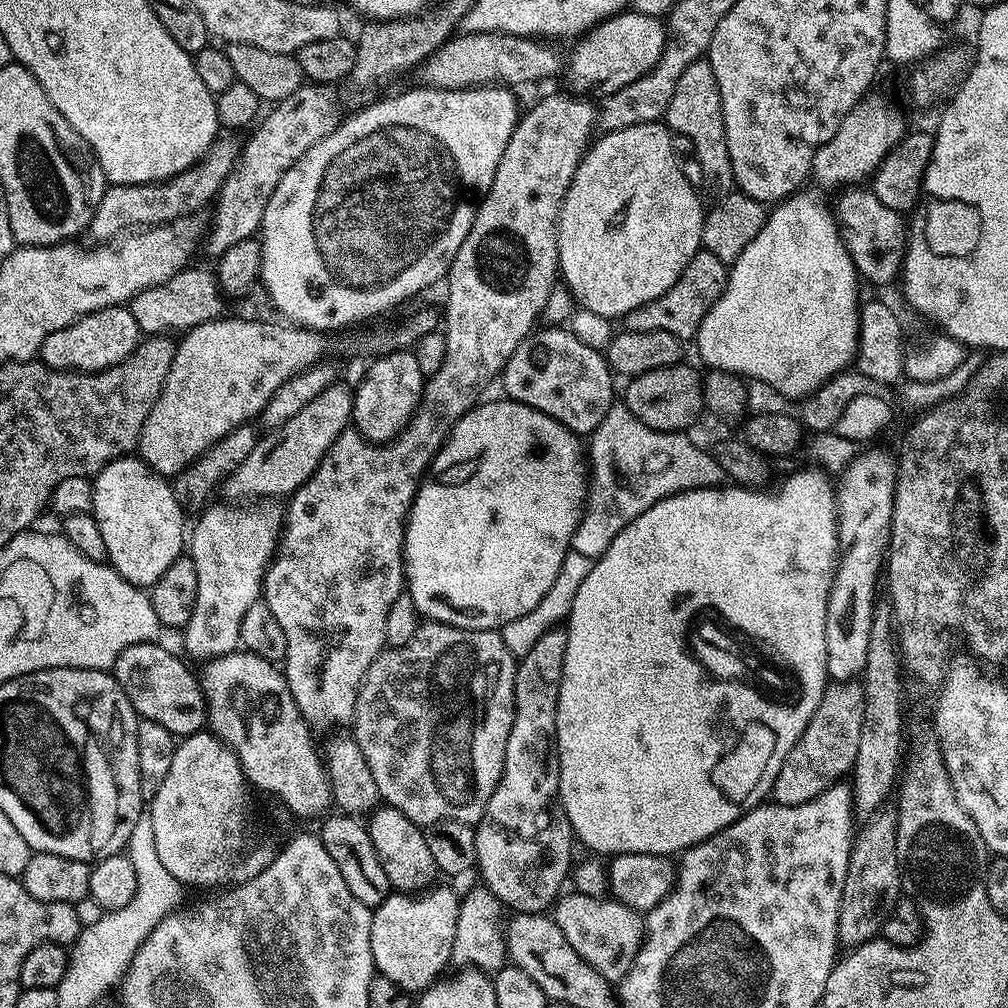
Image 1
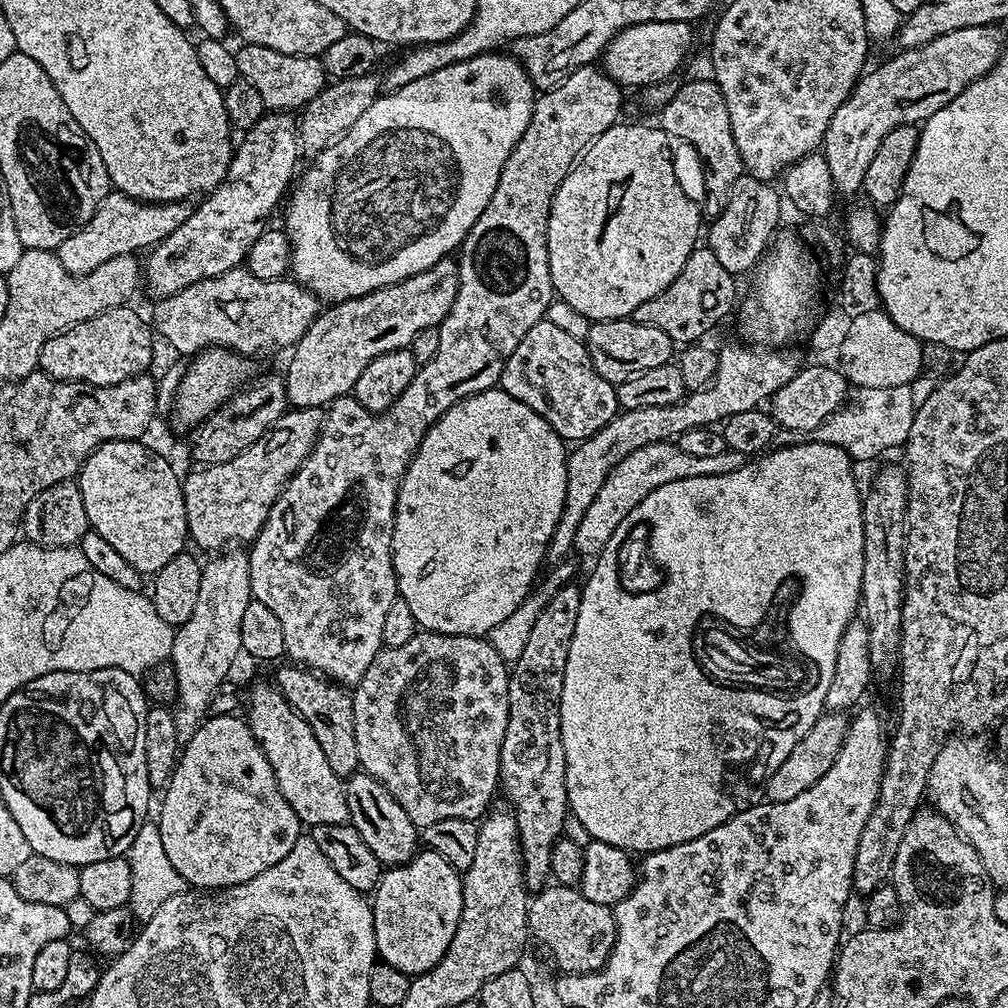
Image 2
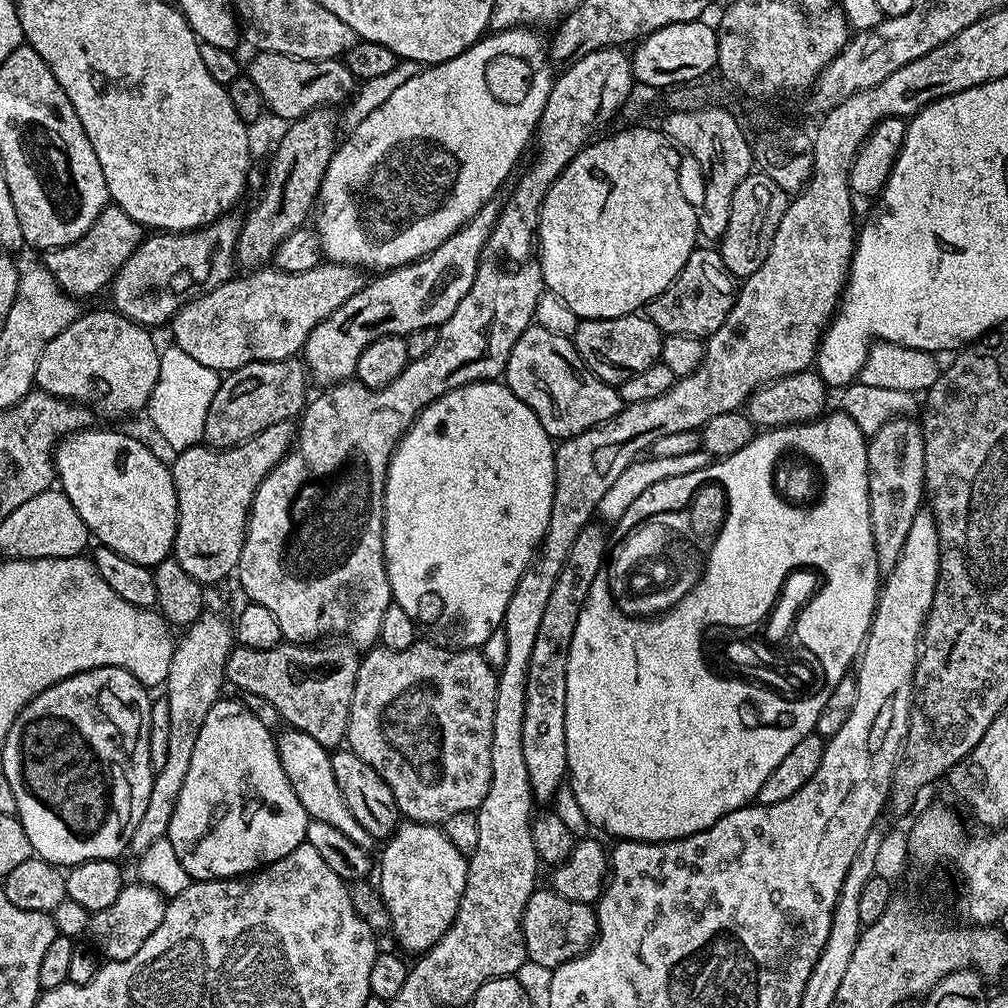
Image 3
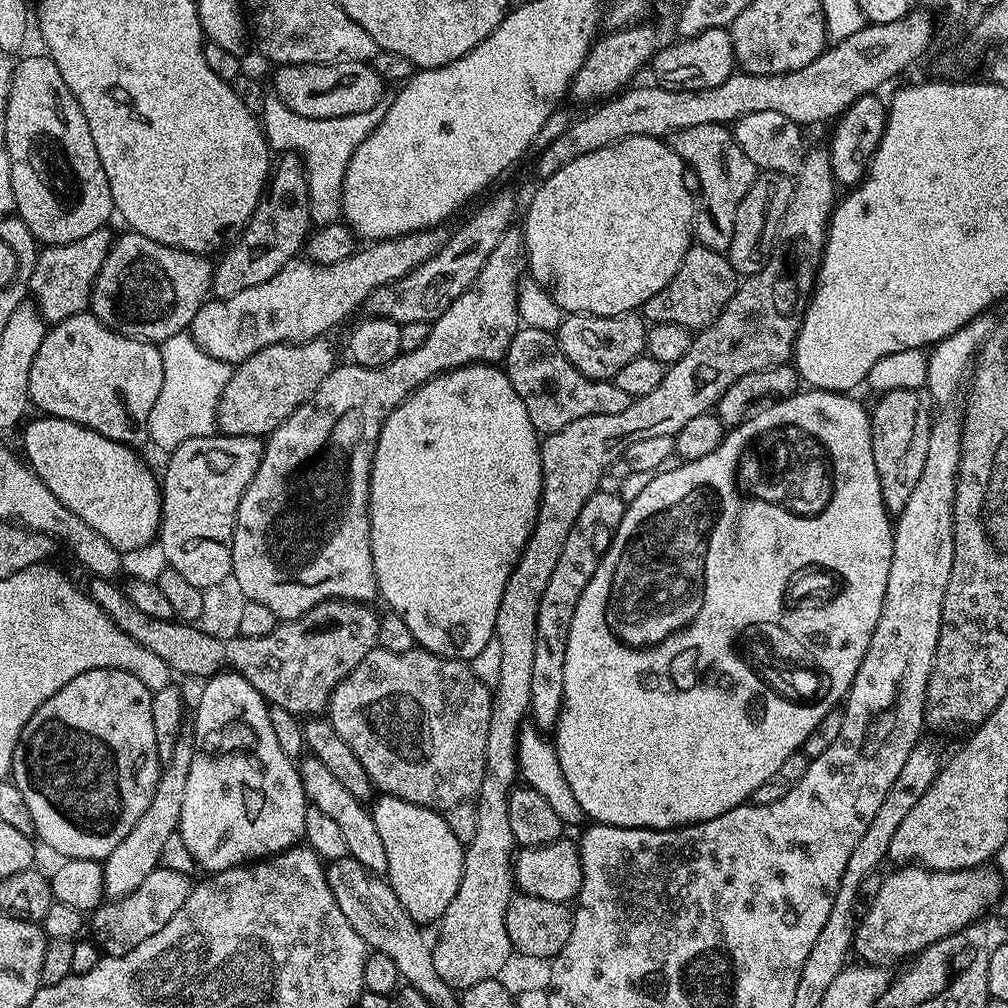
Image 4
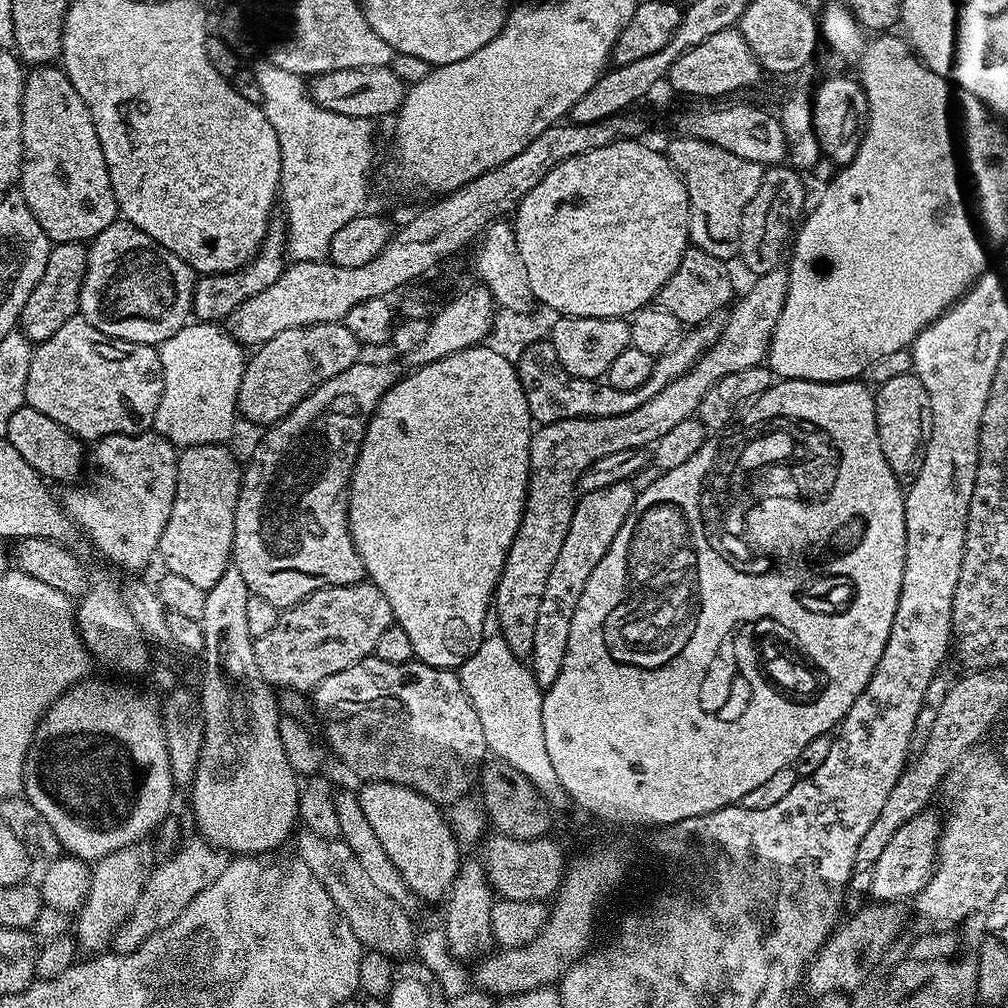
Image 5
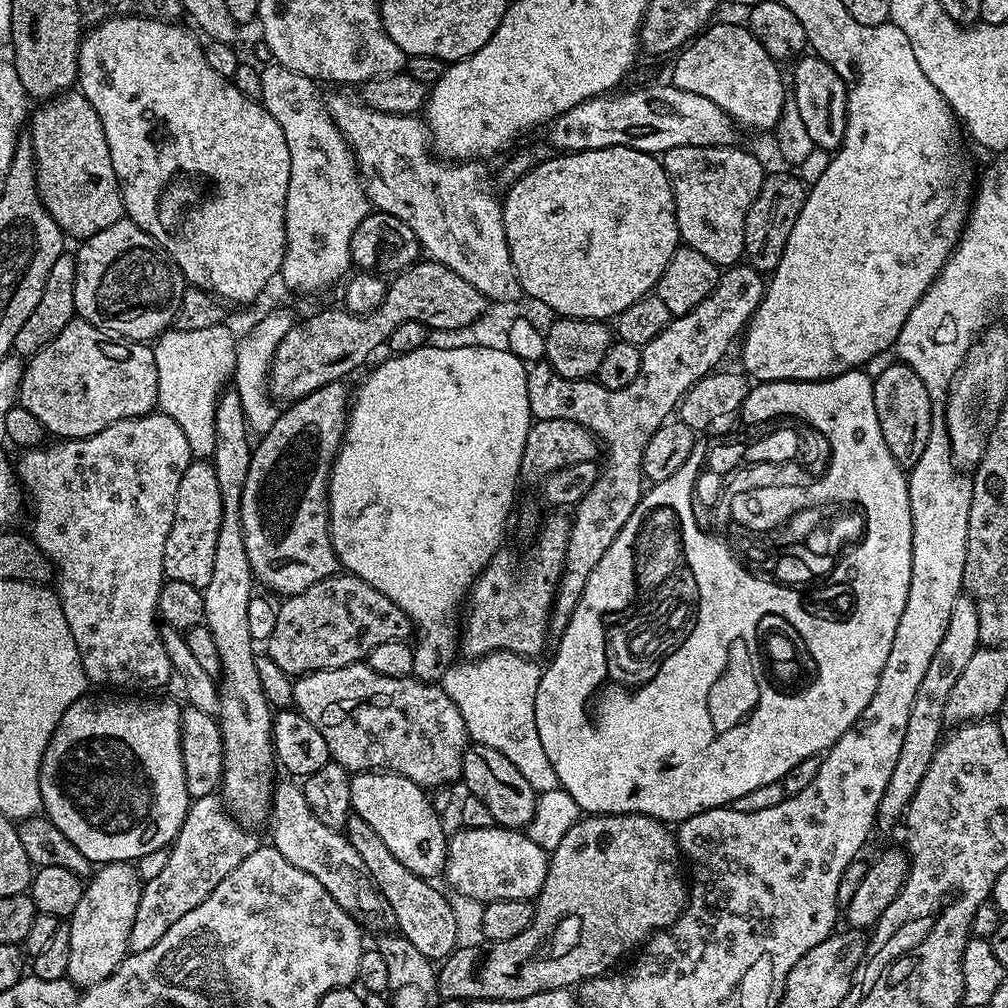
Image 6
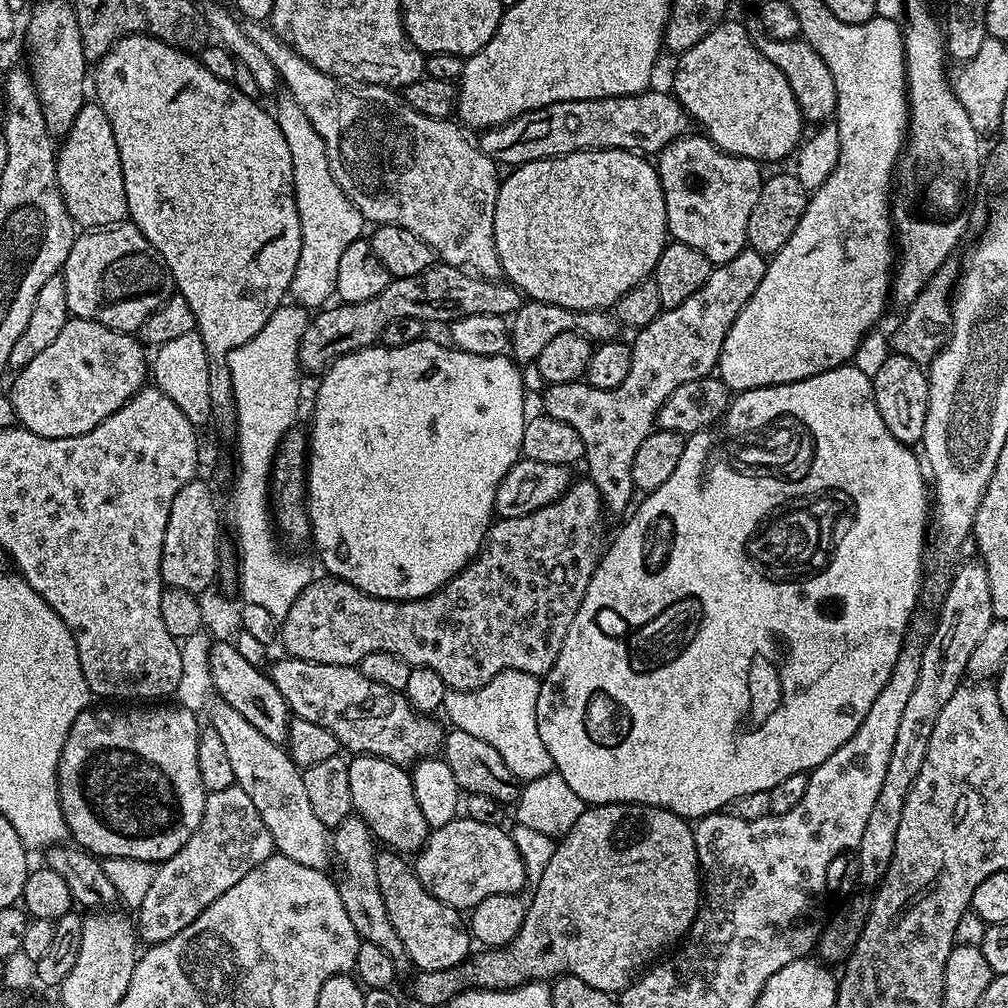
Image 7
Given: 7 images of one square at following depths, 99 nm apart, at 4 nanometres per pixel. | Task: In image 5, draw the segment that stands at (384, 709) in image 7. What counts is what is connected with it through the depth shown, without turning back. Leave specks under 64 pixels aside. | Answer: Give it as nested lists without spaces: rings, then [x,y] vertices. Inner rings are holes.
[[[373,654],[346,670],[338,670],[338,674],[330,674],[330,678],[323,680],[314,689],[314,712],[318,720],[324,723],[324,736],[328,739],[328,744],[332,747],[333,754],[354,775],[361,776],[361,781],[385,780],[391,784],[401,784],[407,788],[413,788],[418,794],[422,794],[428,800],[432,800],[435,804],[441,806],[458,802],[458,798],[469,795],[477,787],[480,768],[489,755],[488,747],[486,746],[486,734],[482,734],[482,721],[478,718],[478,710],[474,710],[466,690],[462,690],[462,682],[459,675],[450,668],[426,666],[422,661],[415,658],[405,664],[395,664],[394,662],[382,662],[382,658],[378,658]]]

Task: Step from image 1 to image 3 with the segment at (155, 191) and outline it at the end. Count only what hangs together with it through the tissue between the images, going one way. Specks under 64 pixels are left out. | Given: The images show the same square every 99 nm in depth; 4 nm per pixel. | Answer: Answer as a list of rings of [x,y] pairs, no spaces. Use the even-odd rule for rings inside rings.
[[[109,206],[102,210],[102,214],[98,214],[94,226],[90,226],[82,238],[61,248],[45,251],[42,264],[50,270],[50,274],[54,274],[58,286],[66,295],[73,298],[96,296],[111,285],[116,270],[128,261],[130,254],[134,254],[145,238],[145,229],[138,222],[129,218],[122,209]]]

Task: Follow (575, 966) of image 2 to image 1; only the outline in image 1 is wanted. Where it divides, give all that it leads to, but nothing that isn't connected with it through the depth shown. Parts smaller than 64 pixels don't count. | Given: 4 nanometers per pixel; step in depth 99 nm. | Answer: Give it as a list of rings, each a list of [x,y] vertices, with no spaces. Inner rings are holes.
[[[575,890],[569,893],[569,896],[561,895],[554,905],[554,919],[562,934],[566,934],[566,942],[570,942],[582,959],[590,962],[590,966],[609,982],[623,980],[634,962],[636,951],[644,943],[641,913],[611,898],[590,898]]]

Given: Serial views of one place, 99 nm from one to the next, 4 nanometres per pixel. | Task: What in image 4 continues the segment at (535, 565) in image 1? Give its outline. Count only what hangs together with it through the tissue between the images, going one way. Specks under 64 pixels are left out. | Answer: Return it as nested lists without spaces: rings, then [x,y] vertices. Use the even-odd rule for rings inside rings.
[[[467,364],[461,368],[451,368],[449,372],[441,372],[432,380],[427,380],[417,392],[412,392],[399,404],[392,413],[384,420],[384,425],[380,431],[380,437],[374,450],[372,459],[372,473],[370,474],[370,494],[368,495],[368,513],[370,514],[370,546],[372,547],[372,557],[374,558],[374,570],[376,571],[376,586],[379,599],[385,600],[387,607],[400,615],[402,622],[406,622],[406,627],[410,629],[410,634],[414,634],[417,645],[425,648],[428,652],[433,652],[439,656],[445,656],[447,660],[463,660],[470,662],[479,654],[486,642],[490,642],[496,635],[496,619],[498,618],[498,606],[502,602],[502,590],[506,590],[506,582],[510,574],[516,569],[516,563],[520,561],[522,550],[530,538],[530,534],[536,525],[538,510],[540,509],[540,495],[542,494],[542,462],[540,461],[540,441],[536,427],[530,422],[530,414],[526,414],[526,406],[522,398],[518,398],[518,390],[510,382],[507,371],[496,364]]]

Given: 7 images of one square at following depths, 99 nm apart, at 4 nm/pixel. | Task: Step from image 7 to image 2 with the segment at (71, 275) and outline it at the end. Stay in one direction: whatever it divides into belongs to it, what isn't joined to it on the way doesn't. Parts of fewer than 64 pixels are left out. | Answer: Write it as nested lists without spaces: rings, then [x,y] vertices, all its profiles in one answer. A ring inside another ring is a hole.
[[[269,111],[260,119],[258,126],[254,126],[239,138],[241,140],[235,145],[232,161],[226,170],[226,178],[222,178],[220,185],[199,201],[200,205],[197,203],[193,207],[190,218],[186,218],[186,222],[182,222],[182,226],[178,226],[178,230],[174,230],[170,238],[166,238],[147,253],[148,264],[146,260],[142,268],[142,280],[146,288],[148,284],[148,292],[152,298],[176,294],[186,290],[186,286],[194,286],[194,282],[221,276],[231,268],[241,267],[247,261],[248,252],[254,246],[254,242],[258,242],[258,238],[266,230],[263,220],[276,207],[281,207],[294,180],[292,171],[296,168],[296,159],[301,159],[302,156],[297,117],[292,112]]]

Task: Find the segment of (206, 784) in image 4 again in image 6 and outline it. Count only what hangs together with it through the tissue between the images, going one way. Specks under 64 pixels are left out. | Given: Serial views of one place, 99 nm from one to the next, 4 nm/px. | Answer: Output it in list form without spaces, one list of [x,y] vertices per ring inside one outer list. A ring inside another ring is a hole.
[[[227,387],[220,393],[215,408],[215,440],[210,463],[215,470],[218,481],[219,494],[222,495],[222,522],[219,523],[218,546],[214,546],[214,570],[210,570],[210,582],[202,589],[204,594],[204,623],[210,634],[214,636],[214,646],[218,646],[220,659],[220,675],[218,689],[220,692],[220,710],[218,719],[224,743],[224,779],[222,781],[222,796],[227,807],[245,825],[257,826],[269,819],[272,806],[272,766],[274,768],[274,753],[272,740],[272,722],[274,709],[269,704],[266,694],[262,690],[262,682],[258,678],[256,665],[257,649],[250,638],[250,618],[246,609],[250,607],[250,598],[254,595],[254,577],[250,558],[246,558],[246,538],[241,526],[241,498],[242,487],[246,484],[247,471],[252,457],[252,438],[249,438],[250,425],[242,410],[241,399],[235,387]]]

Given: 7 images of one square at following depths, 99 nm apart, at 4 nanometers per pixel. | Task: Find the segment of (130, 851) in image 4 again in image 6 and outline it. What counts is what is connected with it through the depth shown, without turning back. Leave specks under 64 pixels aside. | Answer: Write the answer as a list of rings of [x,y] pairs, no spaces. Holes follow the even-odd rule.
[[[128,862],[102,864],[91,873],[82,899],[78,901],[74,914],[66,920],[70,930],[67,979],[73,984],[86,989],[110,978],[124,957],[129,955],[130,926],[134,926],[134,914],[138,914],[141,887],[139,871]]]

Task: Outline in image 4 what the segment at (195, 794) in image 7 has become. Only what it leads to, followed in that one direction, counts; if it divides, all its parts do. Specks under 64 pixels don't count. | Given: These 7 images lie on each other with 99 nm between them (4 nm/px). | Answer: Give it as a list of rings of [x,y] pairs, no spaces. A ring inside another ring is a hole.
[[[117,668],[86,670],[86,674],[78,674],[78,678],[66,682],[54,698],[46,698],[34,710],[34,718],[26,722],[14,750],[10,779],[22,790],[22,798],[26,798],[26,810],[30,810],[39,843],[53,848],[57,857],[103,862],[114,846],[134,830],[134,822],[146,814],[162,767],[154,742],[151,701],[152,693],[134,674]]]

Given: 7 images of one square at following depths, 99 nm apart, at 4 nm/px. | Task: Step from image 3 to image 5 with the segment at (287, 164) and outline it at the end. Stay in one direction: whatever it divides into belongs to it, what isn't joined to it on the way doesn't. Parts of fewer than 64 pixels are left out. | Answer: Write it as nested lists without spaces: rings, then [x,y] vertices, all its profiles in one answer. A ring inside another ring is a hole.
[[[276,218],[268,225],[268,232],[260,244],[260,251],[241,268],[233,272],[214,272],[204,274],[197,279],[192,299],[192,316],[200,322],[224,322],[231,316],[242,302],[254,298],[254,294],[262,294],[269,286],[274,286],[286,267],[286,224],[283,219]]]

